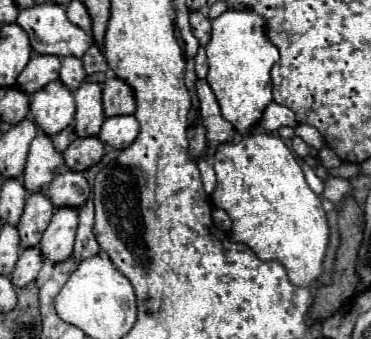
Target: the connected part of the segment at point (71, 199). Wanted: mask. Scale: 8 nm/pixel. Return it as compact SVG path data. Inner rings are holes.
M66 171L46 187L46 195L54 207L82 207L90 195L90 185L82 171Z

